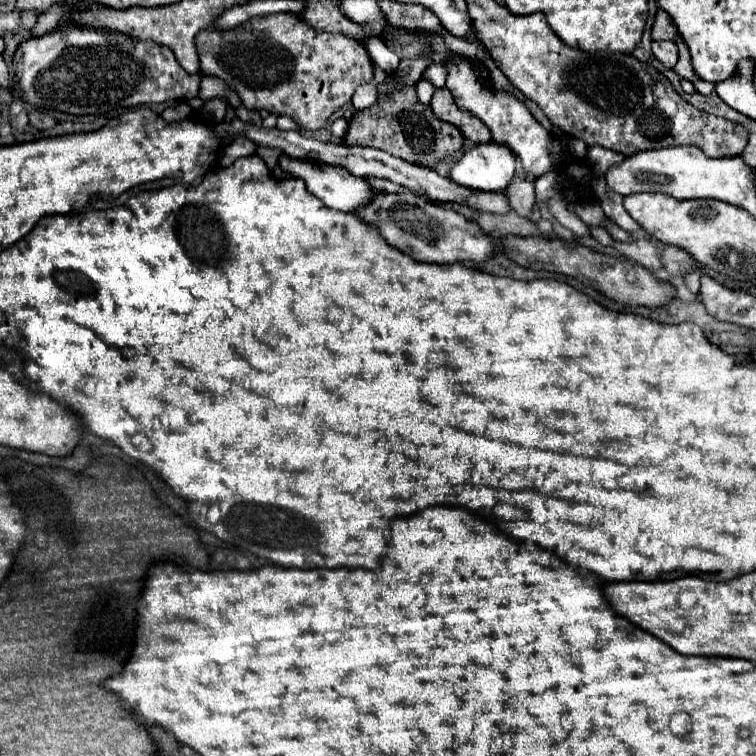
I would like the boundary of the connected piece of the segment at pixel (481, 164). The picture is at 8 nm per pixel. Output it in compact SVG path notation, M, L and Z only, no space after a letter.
M488 141L468 149L462 159L452 167L450 179L470 189L504 193L514 171L514 153L504 145Z

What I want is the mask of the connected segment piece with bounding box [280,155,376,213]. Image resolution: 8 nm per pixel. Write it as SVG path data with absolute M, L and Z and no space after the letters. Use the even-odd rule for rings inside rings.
M286 155L280 157L280 167L286 169L288 173L292 173L294 177L300 177L306 181L306 187L312 195L316 195L318 199L324 201L324 205L328 205L330 209L336 211L344 211L344 213L356 213L356 209L362 209L368 201L374 199L376 191L368 185L368 181L364 177L356 177L352 173L348 173L344 167L336 167L336 165L326 165L326 163L318 163L318 161L304 161L304 159L290 159Z

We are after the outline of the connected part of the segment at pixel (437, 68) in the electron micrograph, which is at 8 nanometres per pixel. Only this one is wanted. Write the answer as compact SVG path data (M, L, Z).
M442 62L431 64L422 74L422 79L430 79L436 87L444 87L446 69Z

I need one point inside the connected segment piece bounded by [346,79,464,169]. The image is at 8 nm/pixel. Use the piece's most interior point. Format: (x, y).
(399, 124)

